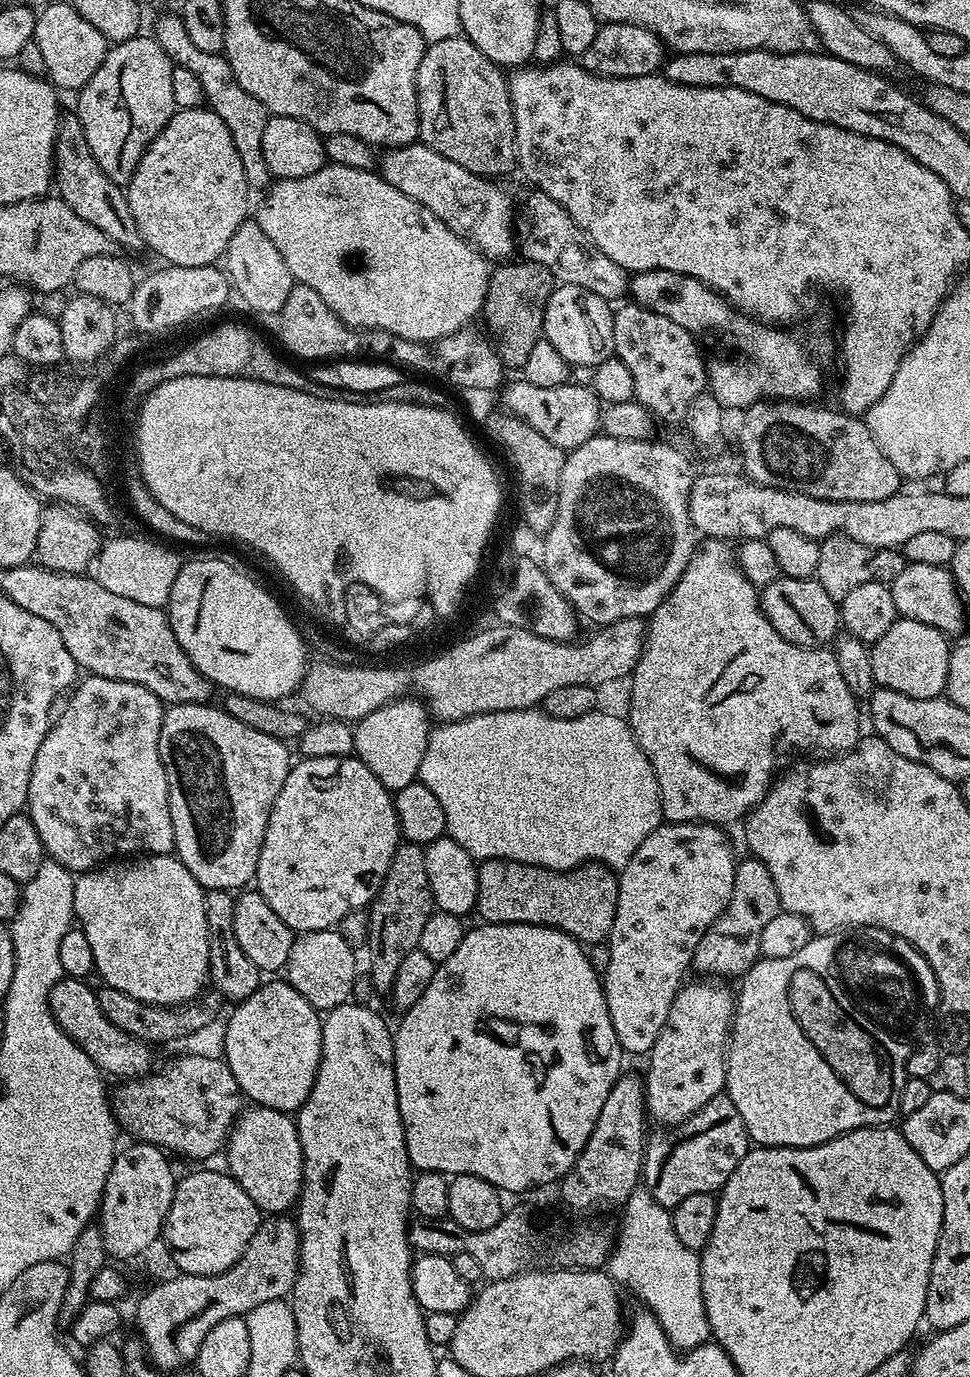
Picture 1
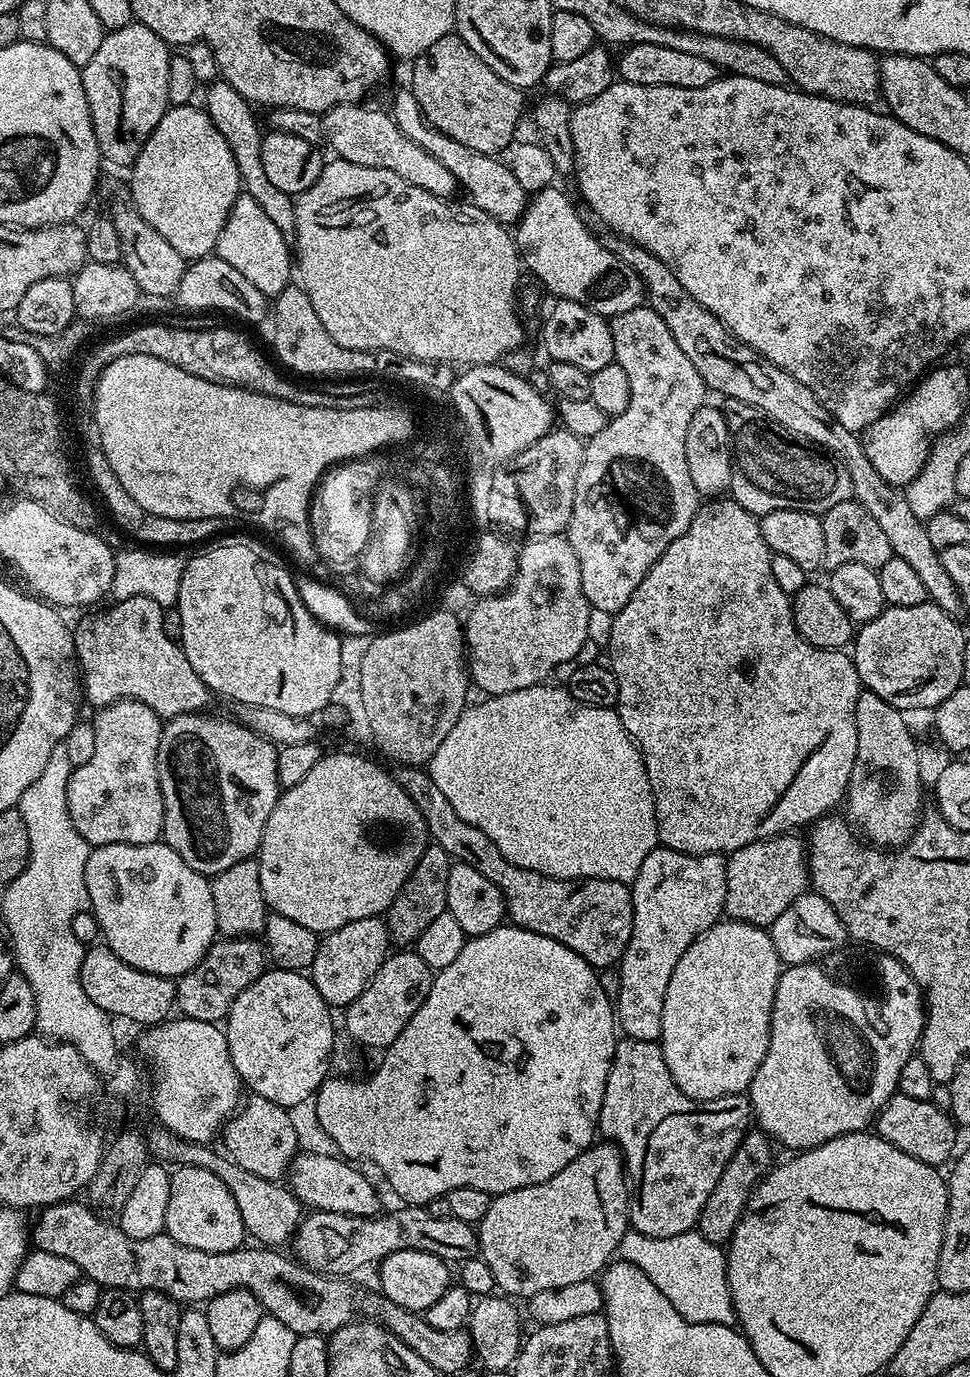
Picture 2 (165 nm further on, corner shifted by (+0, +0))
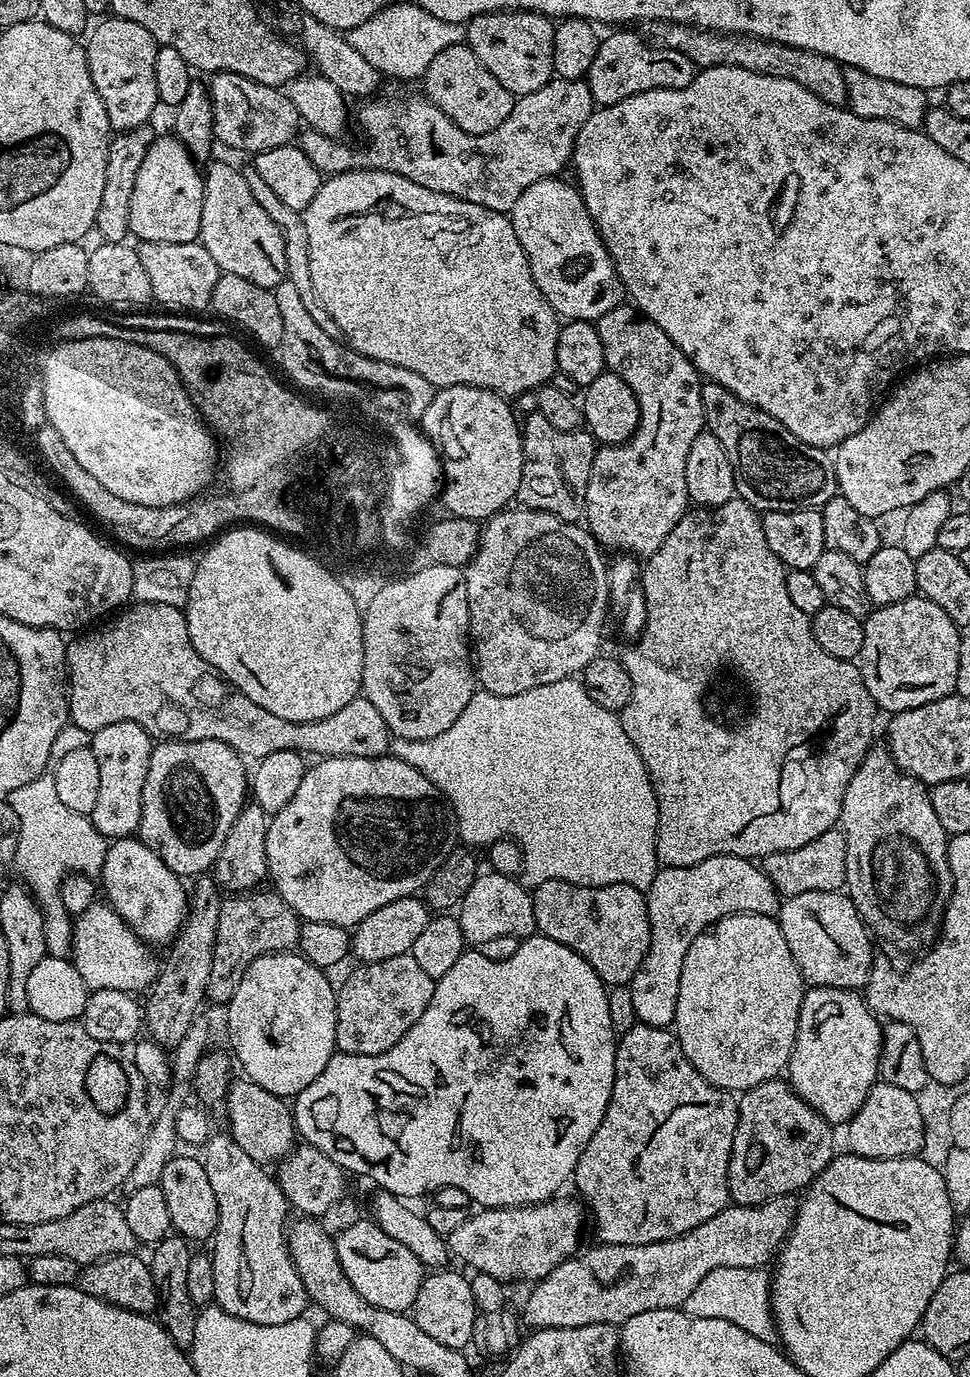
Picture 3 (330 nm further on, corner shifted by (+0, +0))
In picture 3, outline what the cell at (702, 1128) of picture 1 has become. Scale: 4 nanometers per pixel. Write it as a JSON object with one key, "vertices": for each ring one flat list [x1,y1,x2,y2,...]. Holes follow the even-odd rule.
{"vertices":[[636,1023,629,1032,619,1037,616,1045,616,1061,614,1062,614,1090,610,1094,610,1102,606,1106,606,1114,602,1114,602,1122,598,1122,598,1130,594,1130,594,1138,586,1142,582,1154,578,1158,578,1166,574,1173,574,1185,581,1192,582,1203,590,1213,590,1224,596,1227,596,1240,602,1244,649,1244,662,1242,675,1236,694,1230,694,1226,702,1226,714,1214,729,1207,728,1163,734,1146,734,1130,738,1122,737,1097,723,1088,716,1088,682,1054,682,1046,678,1042,675,1031,658,1026,646,1026]]}

